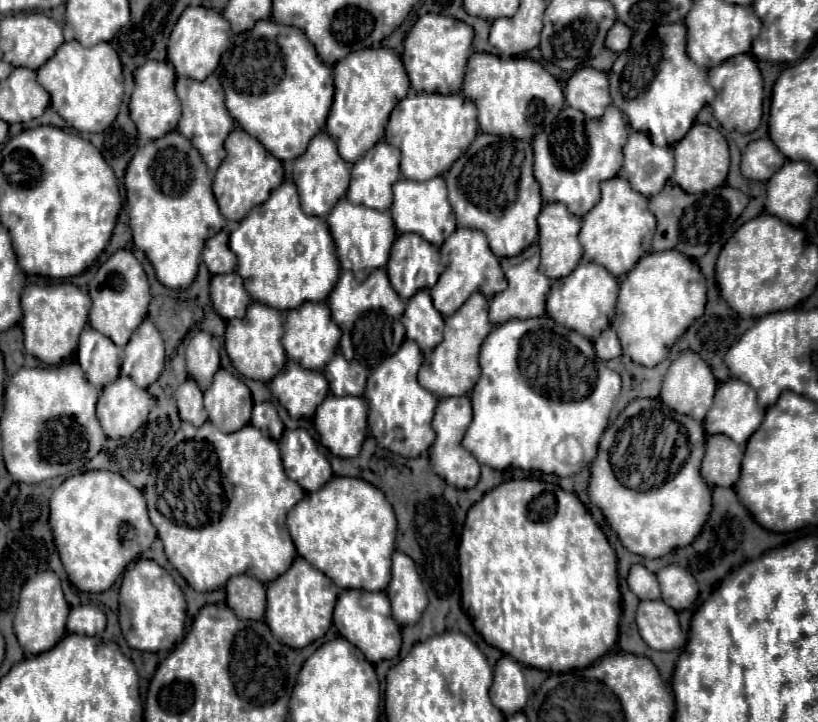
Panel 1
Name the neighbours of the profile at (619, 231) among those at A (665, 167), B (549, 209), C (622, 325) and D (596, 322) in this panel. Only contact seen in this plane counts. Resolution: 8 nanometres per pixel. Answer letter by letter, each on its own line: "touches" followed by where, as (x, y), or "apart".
A: touches (632, 187)
B: touches (578, 239)
C: touches (635, 264)
D: touches (602, 266)

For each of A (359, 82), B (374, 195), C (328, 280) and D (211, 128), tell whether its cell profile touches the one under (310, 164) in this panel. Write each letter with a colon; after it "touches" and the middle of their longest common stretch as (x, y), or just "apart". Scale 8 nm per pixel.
A: touches (336, 147)
B: touches (349, 180)
C: touches (300, 203)
D: apart

